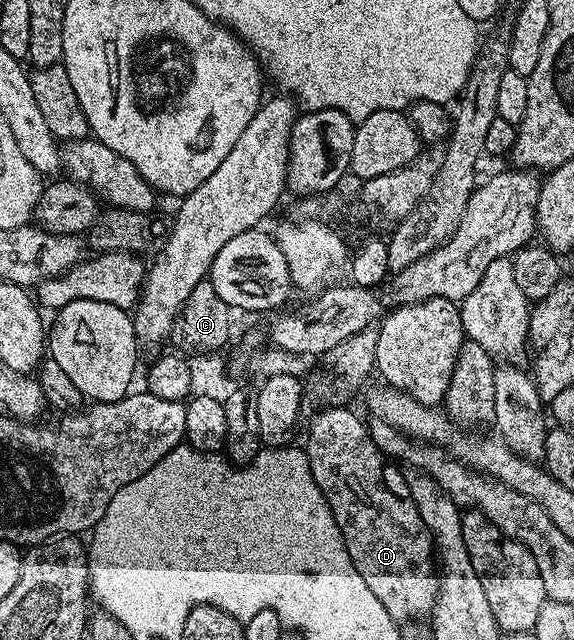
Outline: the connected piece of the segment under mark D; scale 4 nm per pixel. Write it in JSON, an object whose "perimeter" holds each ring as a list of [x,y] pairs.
{"perimeter":[[[346,405],[328,407],[315,415],[318,416],[310,423],[304,450],[312,477],[334,514],[356,573],[364,577],[364,585],[372,589],[395,623],[425,620],[434,610],[438,592],[433,535],[420,521],[416,505],[386,488],[382,476],[384,456],[361,417]]]}

